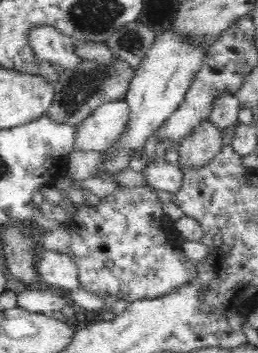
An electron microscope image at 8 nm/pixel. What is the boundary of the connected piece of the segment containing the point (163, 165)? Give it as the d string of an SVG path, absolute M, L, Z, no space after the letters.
M149 157L141 174L145 176L147 184L153 189L163 190L164 194L169 192L171 196L177 196L177 192L181 190L181 184L183 184L183 172L178 169L178 166L165 159L153 160L153 157Z

